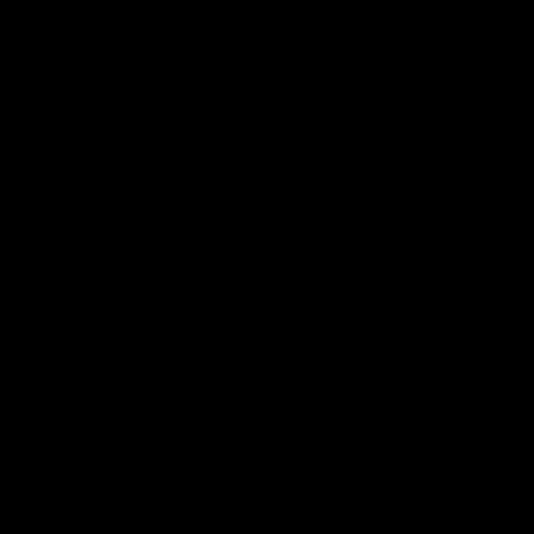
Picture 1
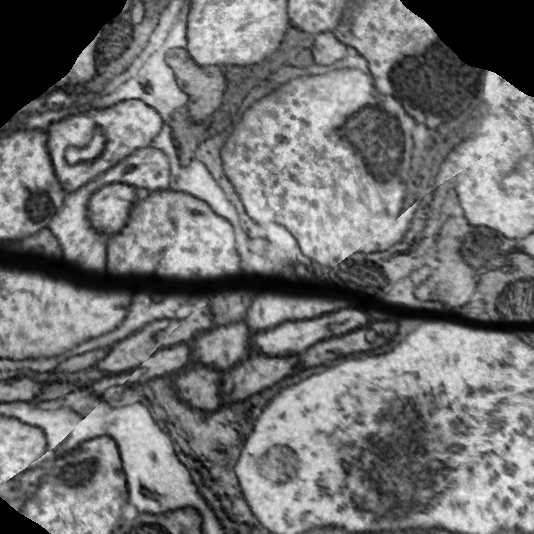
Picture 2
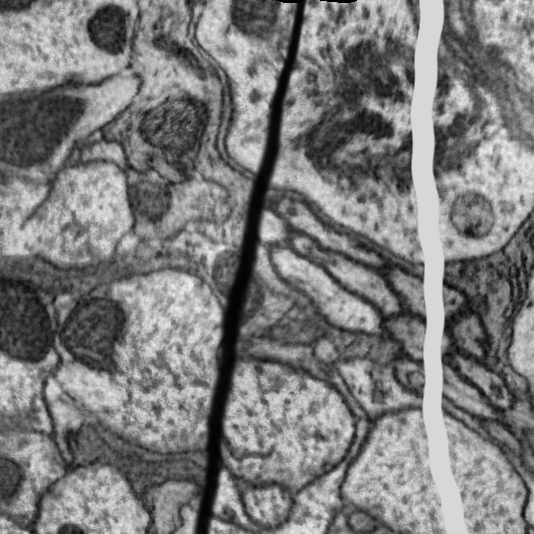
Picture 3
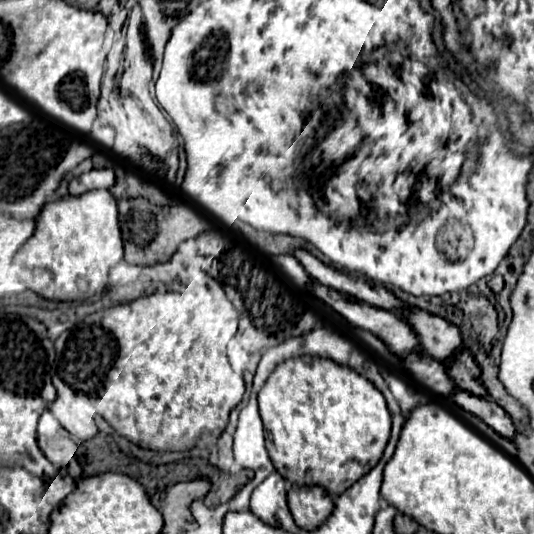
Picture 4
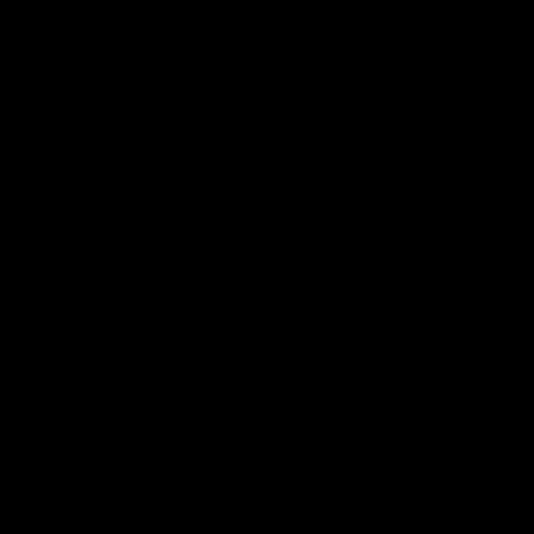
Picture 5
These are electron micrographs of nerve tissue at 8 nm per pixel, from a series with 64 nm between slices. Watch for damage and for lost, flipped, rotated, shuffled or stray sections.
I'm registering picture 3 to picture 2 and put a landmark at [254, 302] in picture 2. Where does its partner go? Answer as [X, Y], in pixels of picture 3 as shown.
[349, 323]

